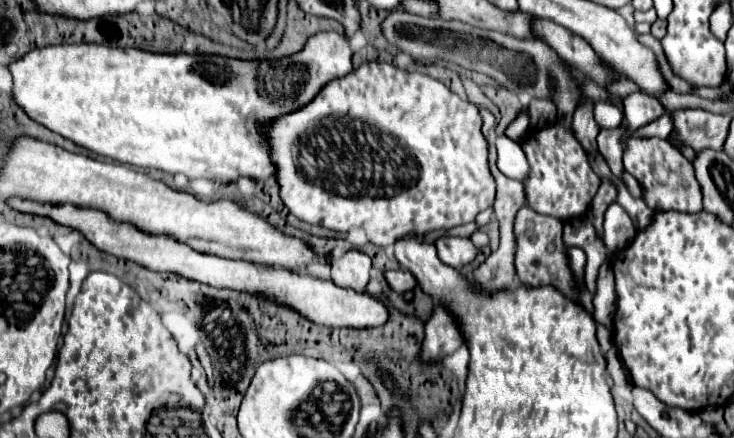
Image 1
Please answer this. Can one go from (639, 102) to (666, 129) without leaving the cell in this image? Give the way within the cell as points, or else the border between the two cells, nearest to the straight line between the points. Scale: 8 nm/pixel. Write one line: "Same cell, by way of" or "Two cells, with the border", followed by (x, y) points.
Two cells, with the border (632, 132), (651, 123), (654, 119), (661, 118), (666, 109)

